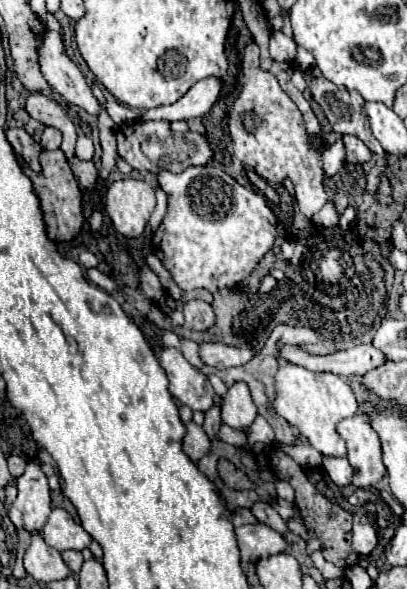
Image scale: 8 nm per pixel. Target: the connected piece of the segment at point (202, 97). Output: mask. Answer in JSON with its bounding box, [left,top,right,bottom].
[140,77,220,121]

